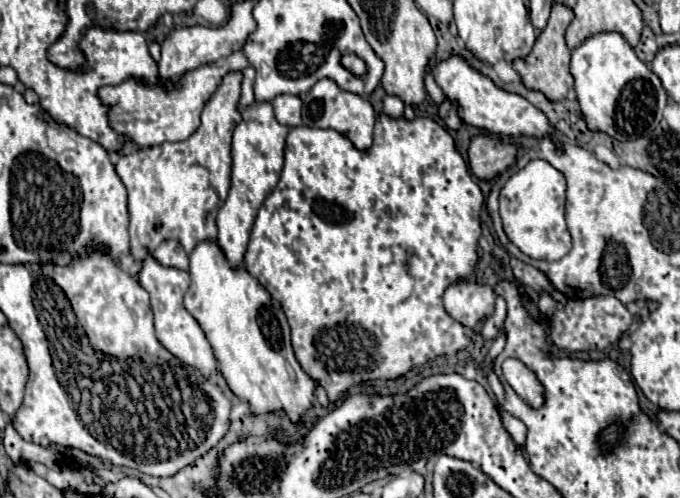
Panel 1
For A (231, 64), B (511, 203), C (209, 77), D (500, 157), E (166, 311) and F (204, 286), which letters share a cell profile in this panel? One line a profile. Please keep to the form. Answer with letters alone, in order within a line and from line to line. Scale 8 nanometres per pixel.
A C
B
D
E
F

